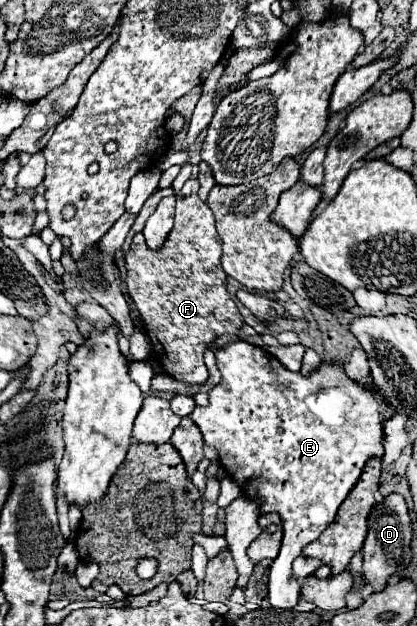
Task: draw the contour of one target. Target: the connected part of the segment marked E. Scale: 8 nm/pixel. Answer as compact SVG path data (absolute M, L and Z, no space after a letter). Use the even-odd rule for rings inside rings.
M242 340L238 342L230 342L222 348L218 348L216 352L216 364L218 364L218 370L222 374L222 382L218 386L214 386L210 392L208 392L208 398L210 398L210 404L206 408L200 408L196 406L194 412L190 414L190 418L196 422L196 426L200 428L202 436L204 436L204 442L214 446L218 450L218 456L220 456L220 464L222 468L226 470L226 474L238 482L244 490L244 494L252 500L256 500L262 508L262 512L268 512L268 510L274 510L280 514L282 518L282 524L284 524L284 538L282 538L282 548L280 548L280 556L278 556L278 562L272 564L270 568L270 582L268 582L268 600L270 600L270 606L272 608L284 608L284 610L290 610L296 606L298 598L300 598L300 582L296 582L296 578L292 576L292 562L294 558L298 558L302 554L302 548L310 542L314 542L326 528L328 528L328 522L332 522L332 518L336 516L336 510L340 506L340 502L344 502L344 498L348 496L348 490L352 490L352 486L356 484L356 478L360 476L360 470L364 468L364 462L368 462L368 458L382 458L384 454L384 448L382 448L382 426L384 426L384 420L386 416L392 416L394 410L392 406L388 406L384 402L384 396L378 392L378 390L368 390L366 386L350 380L344 370L340 366L332 366L332 364L320 364L318 370L314 370L308 378L304 378L302 374L298 372L290 372L286 370L274 356L270 356L266 350L258 348L258 346L252 346L252 344L246 344Z

